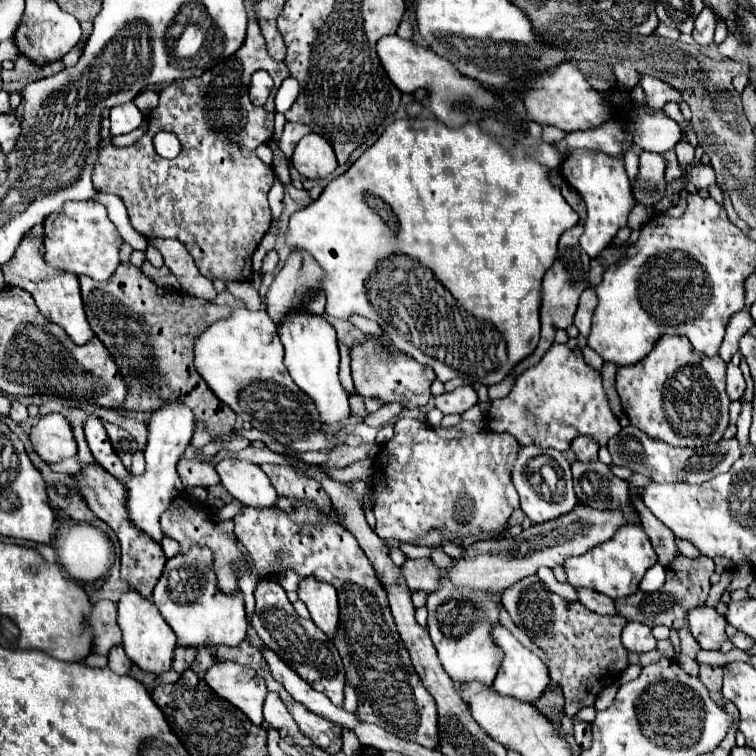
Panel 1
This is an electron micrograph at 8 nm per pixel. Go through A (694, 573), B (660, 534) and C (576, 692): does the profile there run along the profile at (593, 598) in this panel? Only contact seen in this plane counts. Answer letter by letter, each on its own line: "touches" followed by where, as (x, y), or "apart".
A: touches (615, 607)
B: apart
C: touches (594, 611)

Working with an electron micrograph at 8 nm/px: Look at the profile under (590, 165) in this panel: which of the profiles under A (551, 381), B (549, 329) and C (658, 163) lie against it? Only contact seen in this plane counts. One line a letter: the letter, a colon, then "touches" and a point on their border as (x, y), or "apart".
A: apart
B: touches (582, 247)
C: touches (631, 192)

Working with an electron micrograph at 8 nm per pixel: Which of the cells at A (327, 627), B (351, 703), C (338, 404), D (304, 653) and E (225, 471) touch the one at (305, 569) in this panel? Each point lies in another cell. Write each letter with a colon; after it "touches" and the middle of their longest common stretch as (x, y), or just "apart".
A: touches (336, 594)
B: touches (356, 696)
C: apart
D: touches (341, 660)
E: touches (260, 508)

